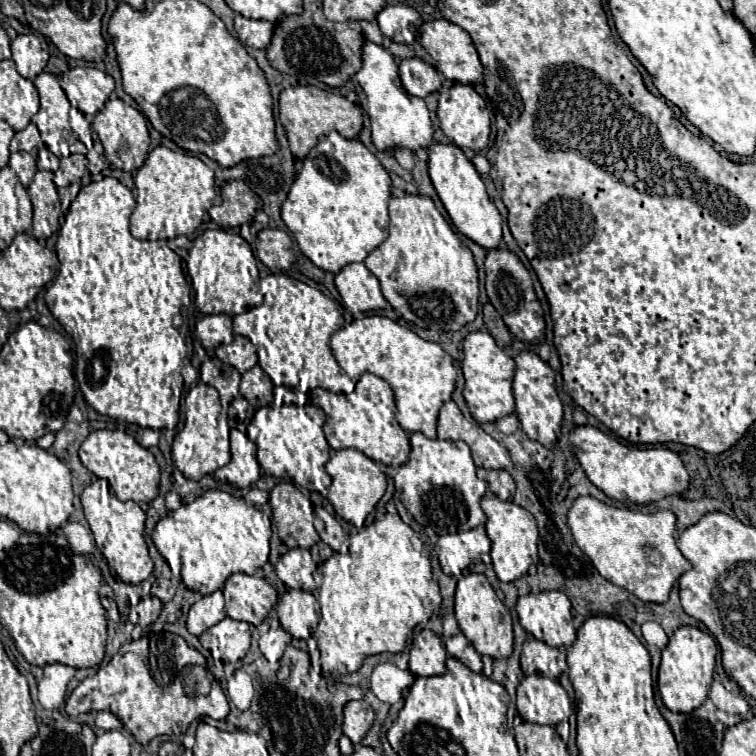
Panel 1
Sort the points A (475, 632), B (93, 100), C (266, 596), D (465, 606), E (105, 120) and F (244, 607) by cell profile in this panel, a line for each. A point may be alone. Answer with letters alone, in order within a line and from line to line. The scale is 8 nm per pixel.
A D
B
C F
E

